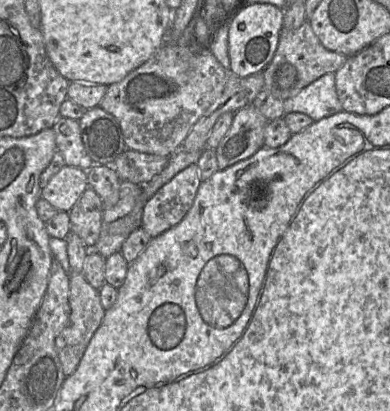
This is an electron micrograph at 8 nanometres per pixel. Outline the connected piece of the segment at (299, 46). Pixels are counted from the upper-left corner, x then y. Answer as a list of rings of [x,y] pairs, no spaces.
[[[305,21],[298,29],[282,28],[279,43],[270,63],[263,69],[264,87],[275,97],[286,100],[297,95],[308,86],[327,73],[335,73],[346,62],[347,56],[326,49],[310,23]]]

